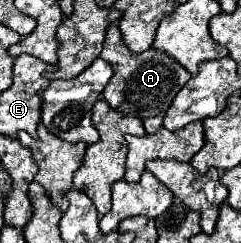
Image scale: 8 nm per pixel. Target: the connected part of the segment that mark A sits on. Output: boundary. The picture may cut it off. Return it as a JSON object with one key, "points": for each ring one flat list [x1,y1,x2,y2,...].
{"points":[[112,23,106,31,104,49,100,53,104,61,108,61,114,69,114,75,106,89,102,91,102,97,108,101,108,105,120,113,138,115,140,119,164,115,176,97,176,93,186,85,186,81,192,77,180,63,176,63,172,57,168,57,164,51,148,49,144,53,132,53,120,35,120,29,116,23]]}

